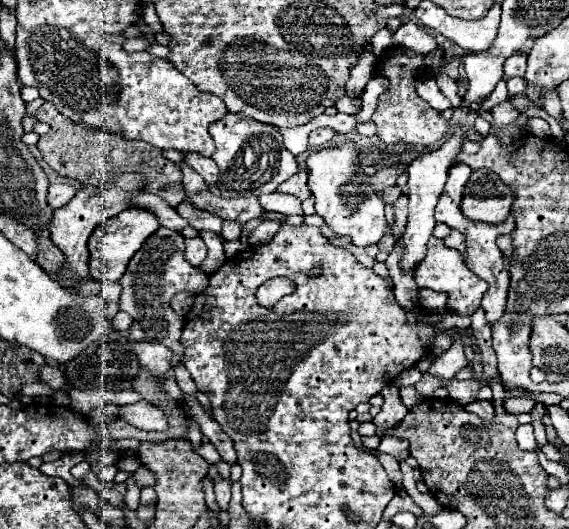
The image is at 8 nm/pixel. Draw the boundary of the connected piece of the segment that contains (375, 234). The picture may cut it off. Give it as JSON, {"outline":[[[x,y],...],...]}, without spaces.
{"outline":[[[346,141],[342,147],[324,149],[312,153],[306,161],[308,165],[308,187],[316,199],[316,213],[324,223],[338,235],[350,235],[354,245],[368,247],[378,243],[386,231],[384,219],[384,201],[380,193],[372,193],[372,187],[366,183],[368,175],[360,175],[360,151],[352,141]]]}

